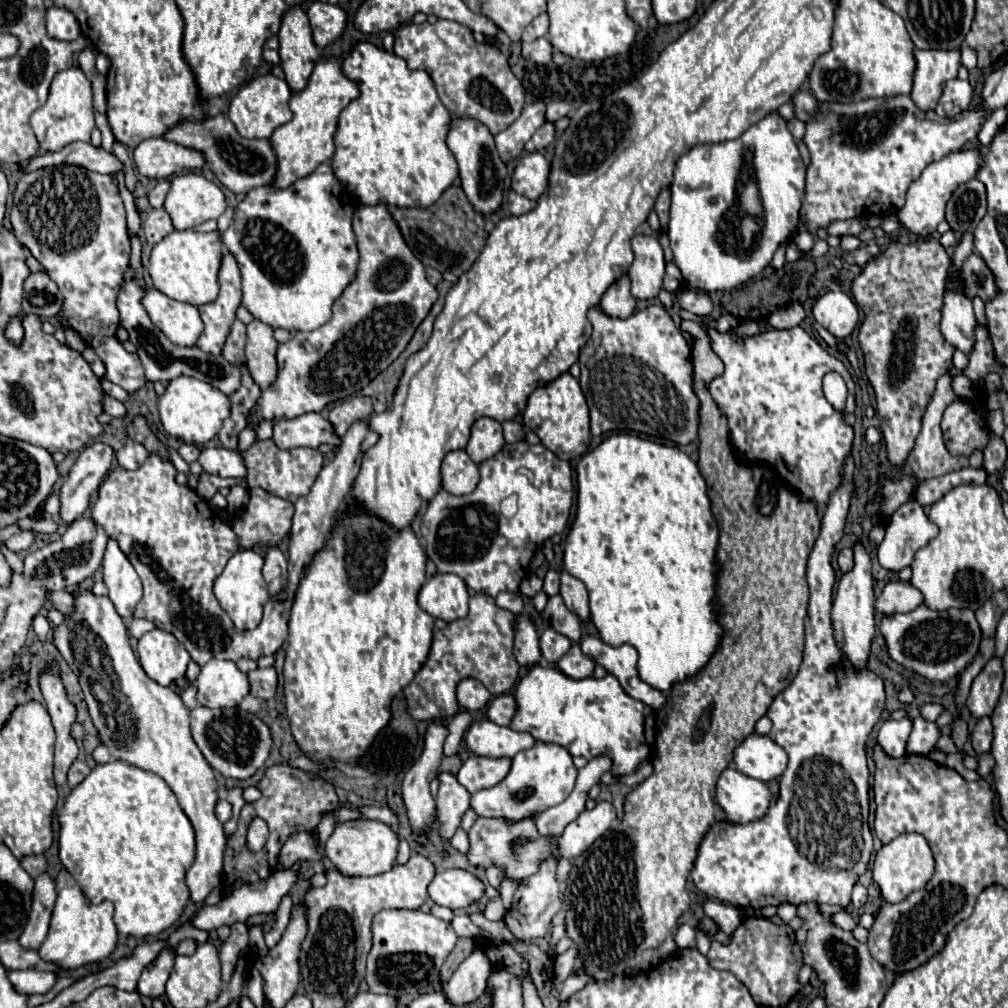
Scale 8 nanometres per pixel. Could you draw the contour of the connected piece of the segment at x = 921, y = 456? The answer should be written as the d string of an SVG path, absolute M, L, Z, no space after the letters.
M944 374L936 382L936 388L932 392L932 400L928 402L928 408L926 408L926 412L922 416L922 430L920 430L920 434L916 438L916 446L910 452L910 456L908 456L908 466L912 468L912 472L914 472L914 476L918 480L928 480L928 478L944 476L948 472L954 472L954 470L960 470L960 468L966 468L968 466L968 458L964 458L964 456L958 456L958 458L950 456L948 450L946 450L946 446L942 444L942 430L940 430L942 412L946 410L948 404L952 404L954 400L958 400L958 396L950 388L950 380L952 380L952 376L950 374Z

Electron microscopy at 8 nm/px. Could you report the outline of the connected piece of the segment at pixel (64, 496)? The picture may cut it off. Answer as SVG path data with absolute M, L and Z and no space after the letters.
M94 442L76 458L66 482L60 486L60 518L74 522L80 518L90 502L90 494L98 490L104 476L112 468L114 450L108 444Z

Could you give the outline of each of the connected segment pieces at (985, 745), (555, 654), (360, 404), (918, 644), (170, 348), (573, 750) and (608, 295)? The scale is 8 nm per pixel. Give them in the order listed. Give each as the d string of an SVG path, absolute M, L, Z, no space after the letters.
M984 716L984 718L978 718L976 720L976 726L970 734L970 740L972 740L972 746L974 746L974 752L976 754L984 754L984 752L990 752L990 744L992 744L992 724L990 724L990 716Z
M546 628L540 636L540 652L550 664L556 664L568 652L570 646L572 646L572 640L568 640L564 634L552 628Z
M358 396L358 398L348 398L340 404L336 404L330 412L328 412L328 420L334 424L336 434L344 436L346 430L362 418L370 418L372 414L372 400L368 396Z
M924 604L912 612L884 616L880 620L880 632L886 640L886 650L890 658L904 668L928 678L932 682L948 682L960 674L976 656L980 646L980 626L972 610L944 610L934 612Z
M126 280L120 296L118 296L118 310L120 310L120 326L124 326L130 334L130 342L136 344L138 356L142 360L142 366L146 370L146 380L148 382L170 382L178 376L192 376L198 380L204 380L218 388L224 394L232 394L240 386L240 370L224 360L224 356L212 356L202 352L200 348L180 348L172 344L150 320L148 312L142 306L142 296L144 296L144 282L142 280Z
M532 666L516 684L514 688L514 700L516 700L516 716L512 718L510 728L518 732L530 732L540 742L554 742L564 746L572 756L584 756L586 760L610 754L614 756L612 772L614 774L628 774L632 772L642 760L648 760L652 748L654 748L654 710L646 706L640 700L630 698L620 682L608 674L604 678L584 678L584 680L572 680L570 676L564 676L556 666Z
M624 274L622 278L618 278L602 296L600 300L600 308L614 318L628 318L634 314L634 306L636 300L630 294L630 278Z

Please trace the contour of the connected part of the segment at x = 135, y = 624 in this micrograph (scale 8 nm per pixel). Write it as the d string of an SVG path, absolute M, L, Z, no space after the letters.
M134 618L132 624L130 624L130 636L140 638L140 636L144 636L146 632L150 632L152 628L154 628L154 624L152 624L150 620L138 620L138 618Z

